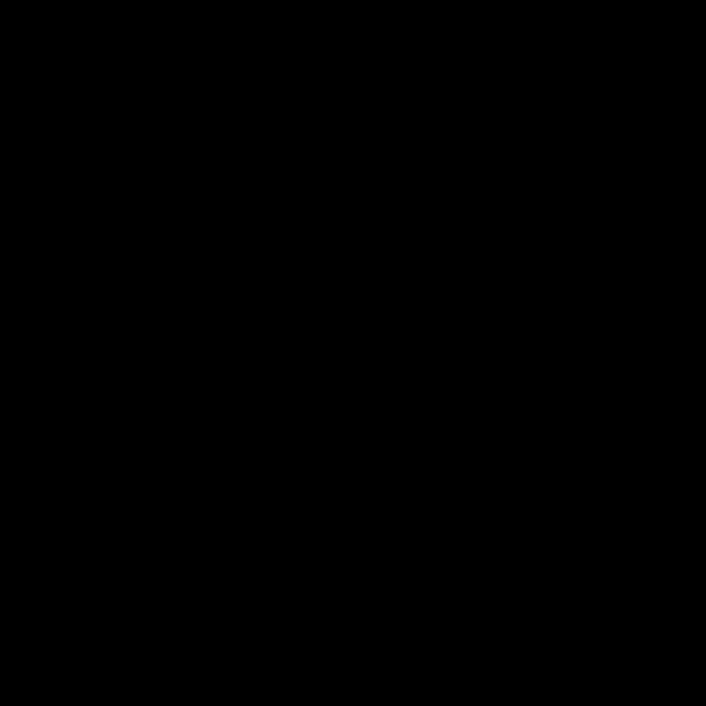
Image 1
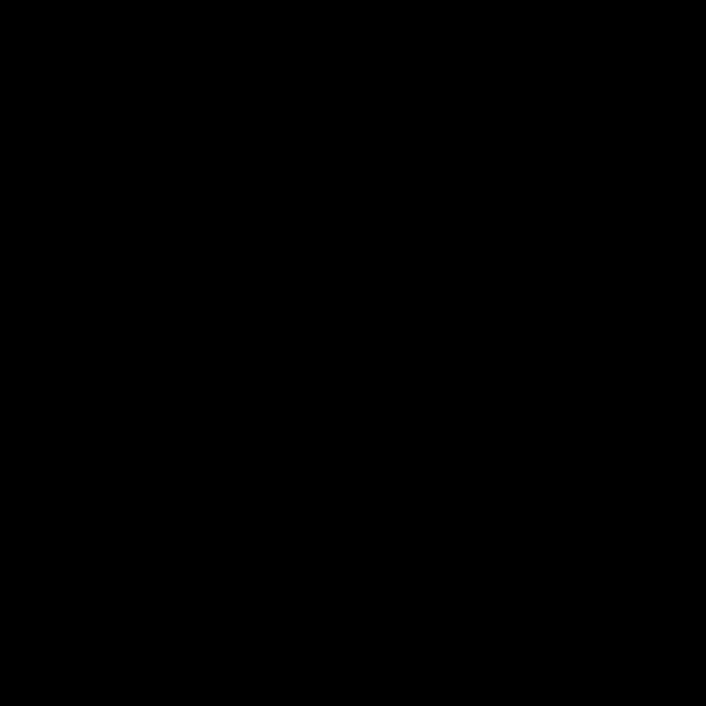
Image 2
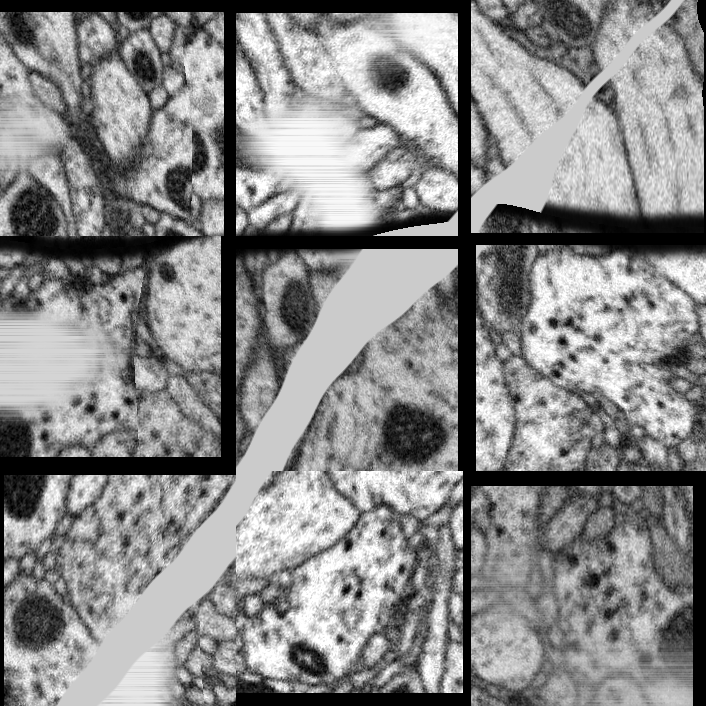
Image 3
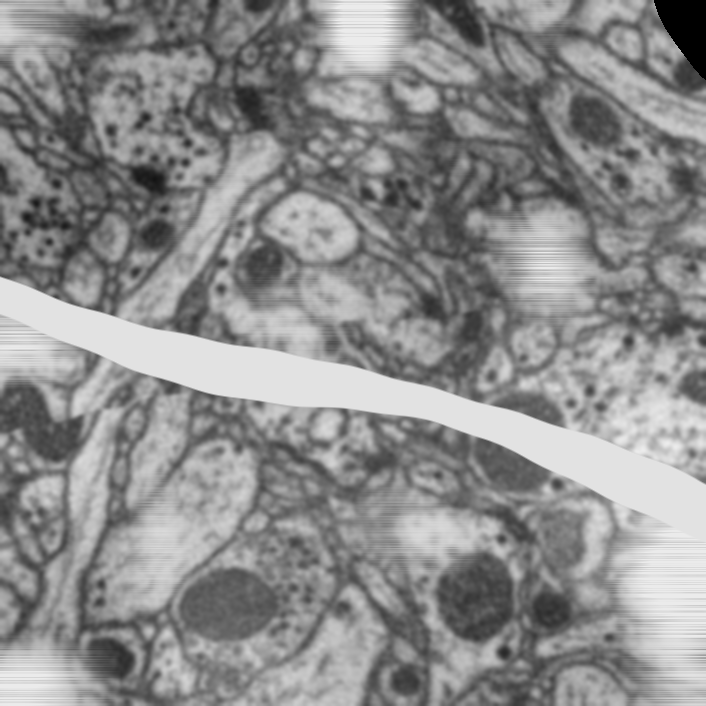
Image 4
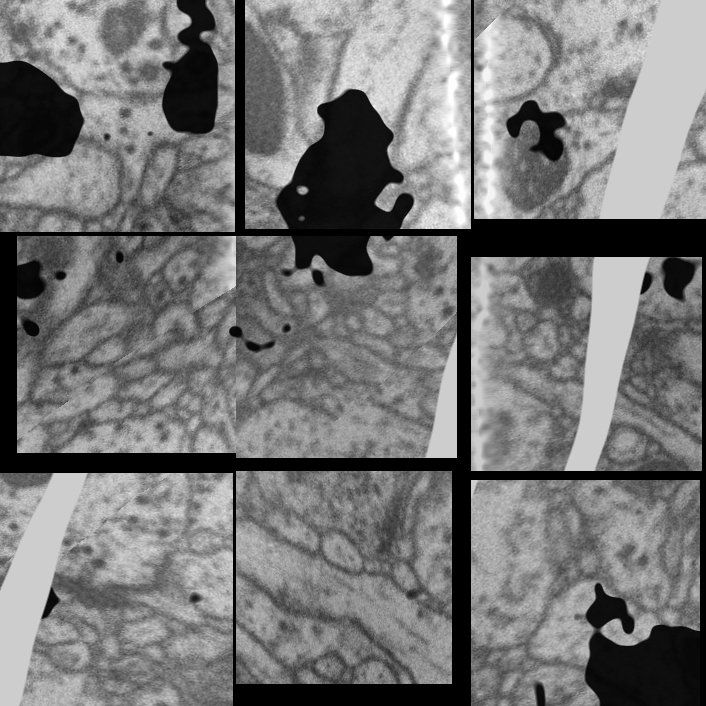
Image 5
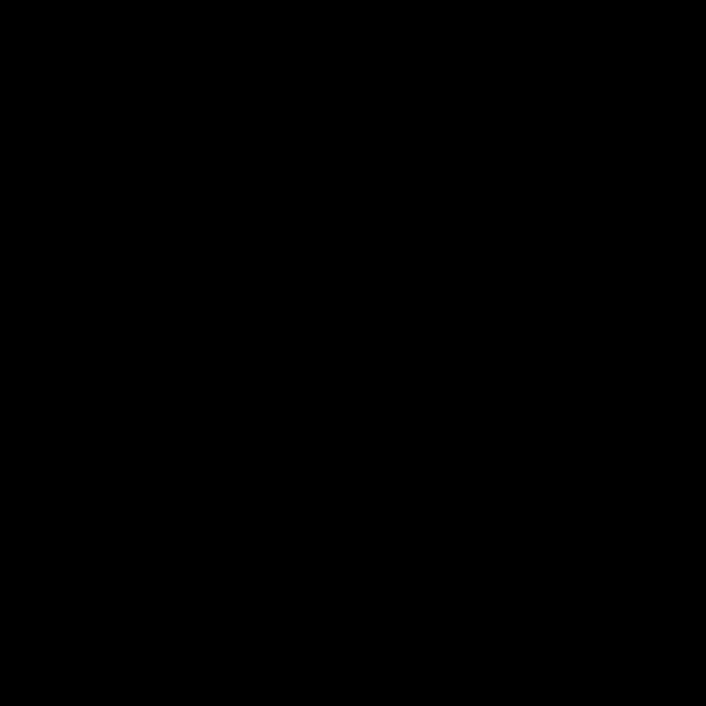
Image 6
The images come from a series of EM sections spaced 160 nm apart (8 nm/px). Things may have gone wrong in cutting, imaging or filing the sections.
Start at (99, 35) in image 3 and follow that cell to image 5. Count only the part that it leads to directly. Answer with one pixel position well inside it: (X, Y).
(60, 226)

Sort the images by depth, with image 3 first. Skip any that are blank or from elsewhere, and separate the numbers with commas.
3, 5, 4

